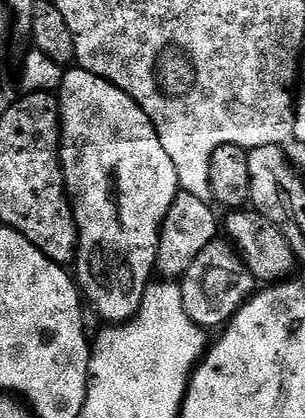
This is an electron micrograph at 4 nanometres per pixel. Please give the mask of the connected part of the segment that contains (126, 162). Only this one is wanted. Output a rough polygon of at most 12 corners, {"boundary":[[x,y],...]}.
{"boundary":[[59,89],[75,280],[110,325],[155,276],[175,162],[123,90]]}

